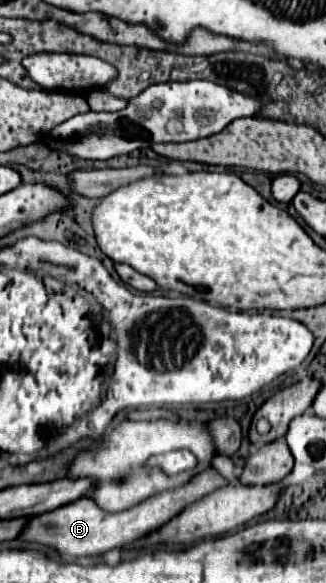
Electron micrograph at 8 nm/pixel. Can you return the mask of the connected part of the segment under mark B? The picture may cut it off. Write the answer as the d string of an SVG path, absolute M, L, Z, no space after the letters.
M206 468L204 472L196 474L194 480L186 482L184 486L178 486L174 490L158 492L140 504L126 508L122 512L108 512L102 510L94 500L76 500L74 504L66 504L62 508L56 508L52 512L32 516L30 524L26 524L26 532L22 532L22 540L38 542L46 546L54 546L64 560L76 560L76 558L90 558L90 556L102 556L112 548L124 548L140 540L142 536L162 528L166 522L170 522L174 516L178 516L182 510L186 510L190 504L202 500L204 496L212 494L214 490L228 486L230 482L216 470Z

